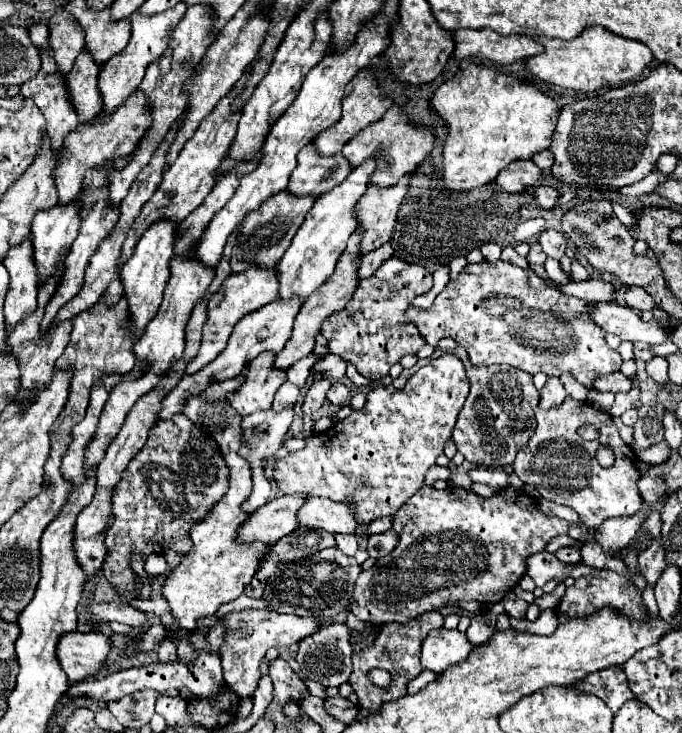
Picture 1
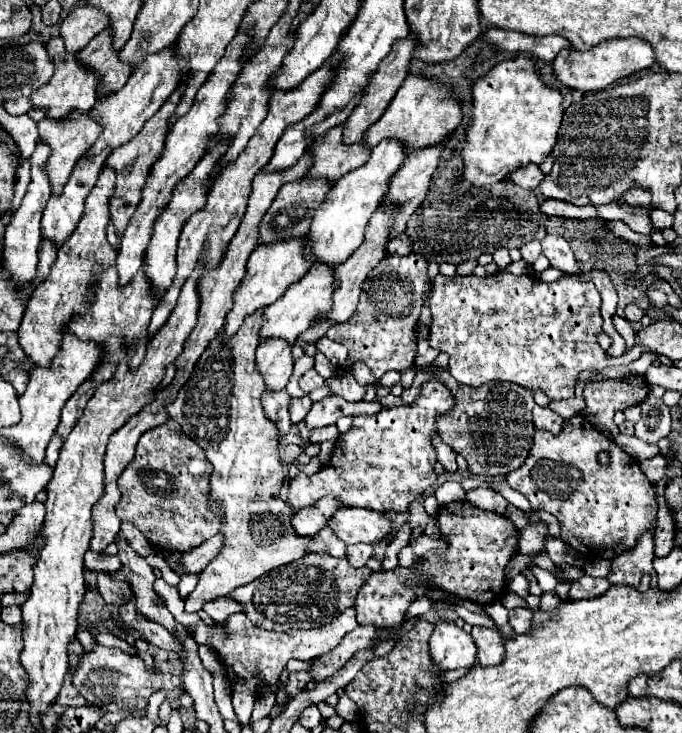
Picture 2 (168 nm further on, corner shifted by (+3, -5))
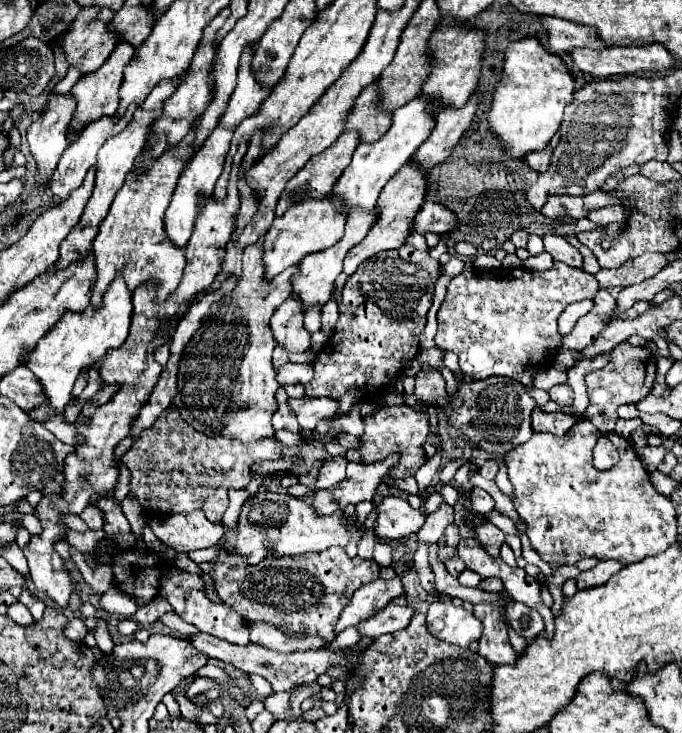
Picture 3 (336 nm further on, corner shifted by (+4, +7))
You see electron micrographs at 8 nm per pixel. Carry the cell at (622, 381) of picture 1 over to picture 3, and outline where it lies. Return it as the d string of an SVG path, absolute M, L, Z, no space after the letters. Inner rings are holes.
M621 342L611 352L609 362L601 370L593 370L585 376L585 384L591 400L585 418L591 420L603 434L613 432L617 422L617 408L621 404L637 404L639 400L643 400L653 388L655 370L657 370L657 360L647 346L631 346L629 342Z

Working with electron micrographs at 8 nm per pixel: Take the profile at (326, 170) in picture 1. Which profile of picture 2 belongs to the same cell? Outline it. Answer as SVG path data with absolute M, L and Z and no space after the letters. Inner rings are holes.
M334 126L324 136L314 140L314 144L310 146L310 156L312 156L314 164L310 166L306 178L330 180L332 184L336 184L340 180L340 176L366 164L370 150L364 148L362 142L344 146L342 144L342 126Z

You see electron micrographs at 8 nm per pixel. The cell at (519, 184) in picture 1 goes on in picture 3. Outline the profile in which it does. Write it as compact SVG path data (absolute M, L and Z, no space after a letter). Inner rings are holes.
M547 146L545 150L531 152L529 156L525 156L525 160L527 160L527 164L529 164L533 170L537 170L537 172L545 172L545 170L549 168L549 164L551 164L551 156L553 156L553 148Z

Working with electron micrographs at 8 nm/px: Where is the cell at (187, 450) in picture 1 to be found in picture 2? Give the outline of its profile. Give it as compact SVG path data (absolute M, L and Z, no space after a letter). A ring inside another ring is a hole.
M174 420L156 426L142 434L134 460L120 476L122 498L116 514L120 520L132 522L156 552L188 552L200 546L200 538L208 540L220 530L216 512L208 508L210 472L206 452Z

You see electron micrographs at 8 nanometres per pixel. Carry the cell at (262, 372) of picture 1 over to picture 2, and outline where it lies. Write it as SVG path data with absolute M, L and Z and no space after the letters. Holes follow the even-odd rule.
M284 340L260 342L260 346L256 350L256 366L264 378L266 390L280 392L286 388L286 384L292 376L292 368L294 368L290 350L292 350L292 346L286 344Z

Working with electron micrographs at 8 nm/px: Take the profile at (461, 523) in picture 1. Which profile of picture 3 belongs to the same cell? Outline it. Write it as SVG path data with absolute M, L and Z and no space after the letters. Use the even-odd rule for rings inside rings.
M485 522L483 526L477 528L477 540L485 546L485 550L491 556L499 556L499 546L505 542L505 534L491 522Z

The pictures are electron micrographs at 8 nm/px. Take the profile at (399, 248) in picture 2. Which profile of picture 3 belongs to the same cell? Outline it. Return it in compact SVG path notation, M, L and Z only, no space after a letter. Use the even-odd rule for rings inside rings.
M425 202L423 208L417 212L415 226L415 232L419 234L435 232L441 236L449 232L453 226L457 226L457 216L453 216L453 212L449 212L445 206L437 202Z

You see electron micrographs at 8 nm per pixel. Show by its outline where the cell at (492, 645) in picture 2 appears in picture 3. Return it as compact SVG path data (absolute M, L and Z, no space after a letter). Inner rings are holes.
M481 602L473 608L473 614L483 622L479 654L493 666L513 664L513 660L517 660L517 654L509 644L509 636L499 606L501 606L499 602Z

